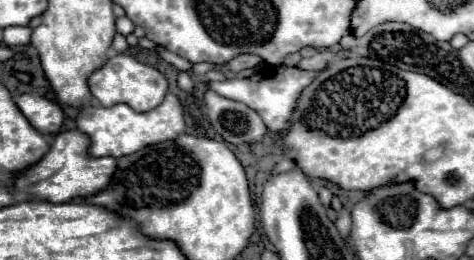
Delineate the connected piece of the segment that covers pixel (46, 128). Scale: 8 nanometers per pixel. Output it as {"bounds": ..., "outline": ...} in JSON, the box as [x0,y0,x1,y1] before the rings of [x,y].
{"bounds":[17,95,63,135],"outline":[[[21,95],[17,107],[29,119],[29,123],[43,135],[59,133],[63,125],[63,111],[55,101],[49,101],[41,95]]]}

